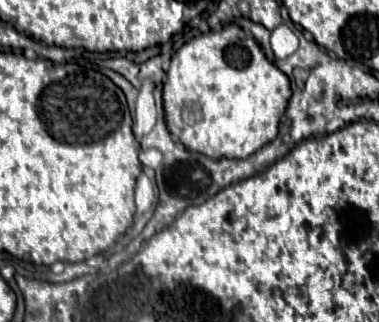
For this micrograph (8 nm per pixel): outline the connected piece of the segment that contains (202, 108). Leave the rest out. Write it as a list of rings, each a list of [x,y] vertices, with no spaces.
[[[227,24],[219,32],[207,32],[185,42],[175,52],[163,84],[163,110],[169,132],[187,150],[201,152],[213,160],[223,156],[247,158],[277,136],[279,118],[287,108],[289,96],[289,78],[265,58],[255,38],[243,32],[239,26]]]

